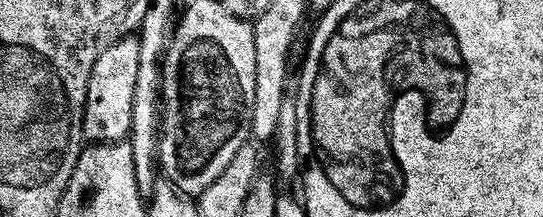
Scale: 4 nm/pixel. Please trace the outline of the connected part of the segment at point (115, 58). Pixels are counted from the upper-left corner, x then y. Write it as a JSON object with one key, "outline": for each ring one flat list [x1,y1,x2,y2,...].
{"outline":[[129,33,109,42,108,48,94,61,84,102,84,137,92,143,118,143,128,138,130,109,134,109,134,85,138,82,140,40]]}

